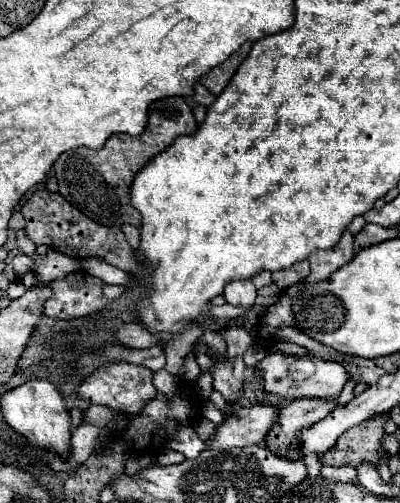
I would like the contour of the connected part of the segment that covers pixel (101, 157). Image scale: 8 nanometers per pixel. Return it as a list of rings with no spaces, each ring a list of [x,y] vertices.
[[[184,97],[158,99],[148,109],[148,125],[140,135],[116,133],[102,149],[72,149],[62,153],[52,171],[58,179],[60,195],[78,207],[86,217],[100,225],[120,227],[124,223],[140,225],[140,213],[130,205],[130,183],[134,175],[158,153],[162,153],[176,137],[192,135],[198,129]]]

